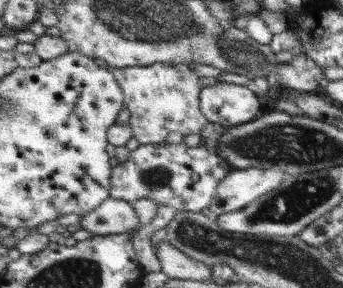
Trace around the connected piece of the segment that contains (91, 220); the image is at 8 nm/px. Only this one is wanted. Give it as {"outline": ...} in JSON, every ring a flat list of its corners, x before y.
{"outline":[[108,196,98,208,84,214,79,224,94,236,107,236,140,227,140,219,128,201,118,201]]}

